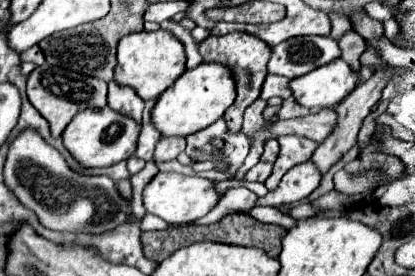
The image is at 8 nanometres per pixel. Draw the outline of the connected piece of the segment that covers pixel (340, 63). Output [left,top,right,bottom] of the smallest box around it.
[291,58,359,108]

